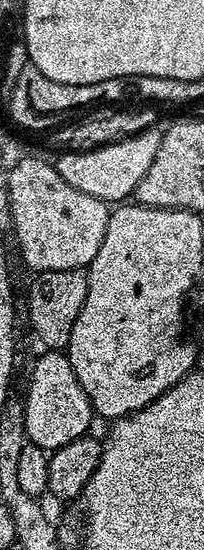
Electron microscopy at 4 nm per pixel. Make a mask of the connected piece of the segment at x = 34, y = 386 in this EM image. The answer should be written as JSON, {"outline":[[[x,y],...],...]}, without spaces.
{"outline":[[[42,351],[29,366],[30,379],[26,383],[26,410],[23,411],[26,439],[29,444],[47,451],[53,451],[72,443],[72,439],[80,439],[91,432],[90,420],[95,420],[94,408],[90,406],[88,395],[84,395],[84,387],[80,387],[80,379],[76,379],[76,371],[72,371],[72,363],[65,352]]]}

